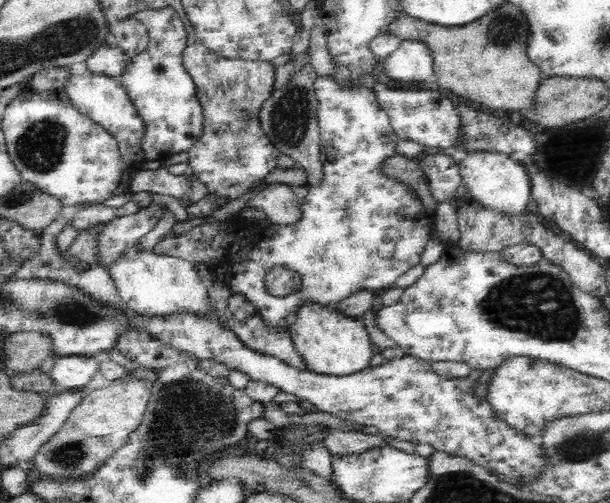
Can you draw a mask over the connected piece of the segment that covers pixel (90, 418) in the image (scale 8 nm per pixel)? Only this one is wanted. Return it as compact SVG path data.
M136 373L122 374L106 385L100 385L89 395L84 395L71 411L70 417L34 457L34 465L41 474L70 478L85 476L96 471L106 458L122 447L130 433L134 433L144 419L144 413L152 397L152 383Z

